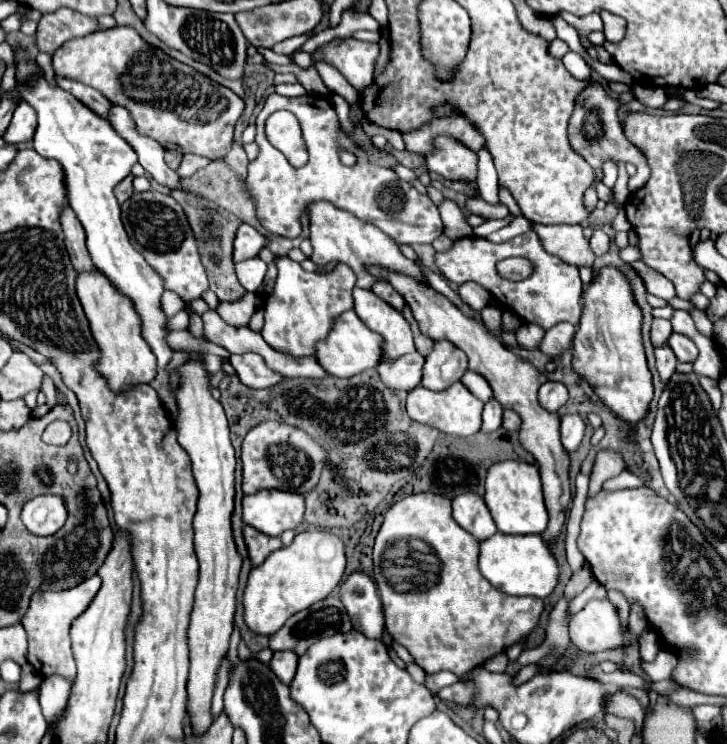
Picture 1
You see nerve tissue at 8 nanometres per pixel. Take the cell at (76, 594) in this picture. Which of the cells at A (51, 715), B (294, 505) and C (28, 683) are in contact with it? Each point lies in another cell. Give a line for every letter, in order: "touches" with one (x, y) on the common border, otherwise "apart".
A: touches (60, 676)
B: apart
C: touches (34, 670)

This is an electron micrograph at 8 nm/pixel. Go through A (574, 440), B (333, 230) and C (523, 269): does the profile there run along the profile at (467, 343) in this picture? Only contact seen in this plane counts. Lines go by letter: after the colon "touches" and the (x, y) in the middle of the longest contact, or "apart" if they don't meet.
A: touches (560, 436)
B: touches (390, 269)
C: apart

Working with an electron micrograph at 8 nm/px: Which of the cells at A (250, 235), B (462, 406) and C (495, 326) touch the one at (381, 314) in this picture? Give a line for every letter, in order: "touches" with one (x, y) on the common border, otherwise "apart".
A: apart
B: apart
C: apart

